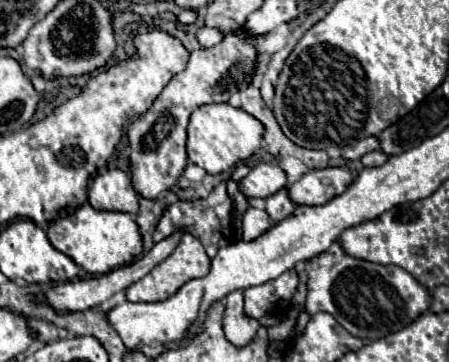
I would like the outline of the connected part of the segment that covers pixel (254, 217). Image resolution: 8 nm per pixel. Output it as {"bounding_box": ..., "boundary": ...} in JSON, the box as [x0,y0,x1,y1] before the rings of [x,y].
{"bounding_box":[242,207,272,241],"boundary":[[[250,207],[242,219],[242,239],[246,239],[246,241],[256,239],[260,233],[264,233],[270,227],[272,227],[272,221],[270,221],[268,213],[264,209]]]}

